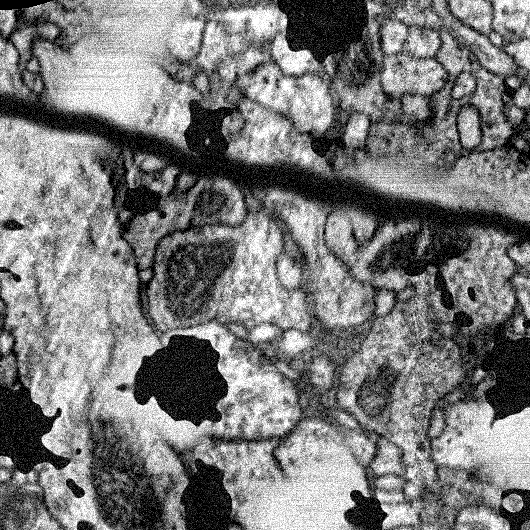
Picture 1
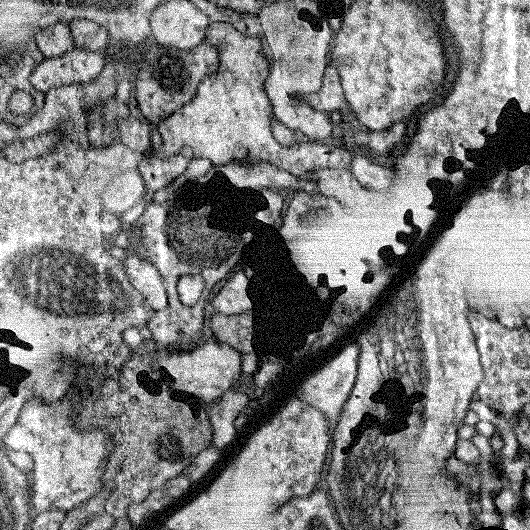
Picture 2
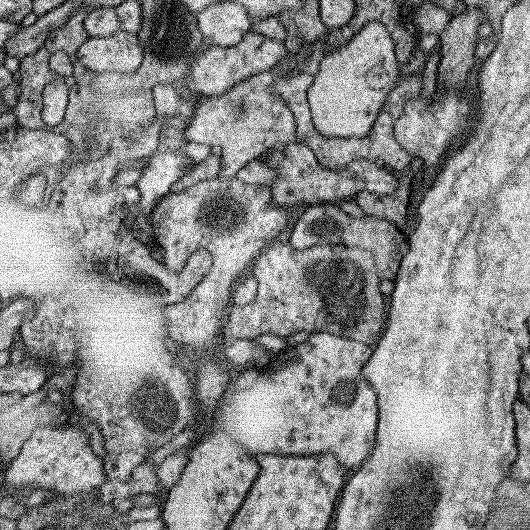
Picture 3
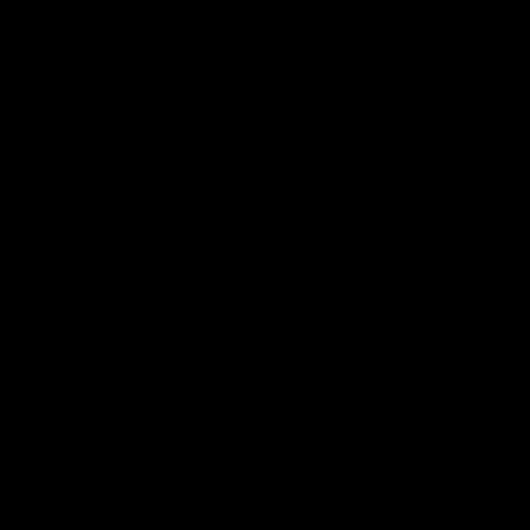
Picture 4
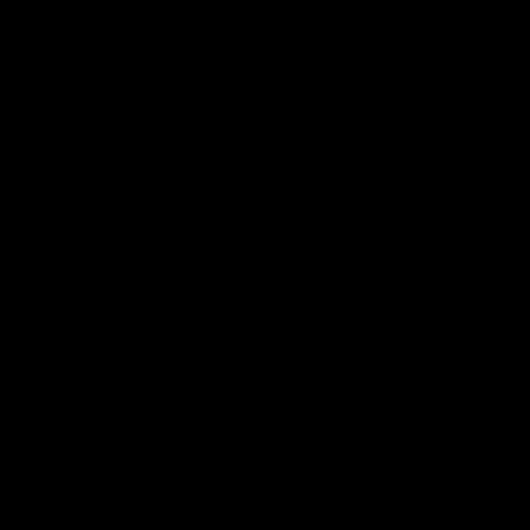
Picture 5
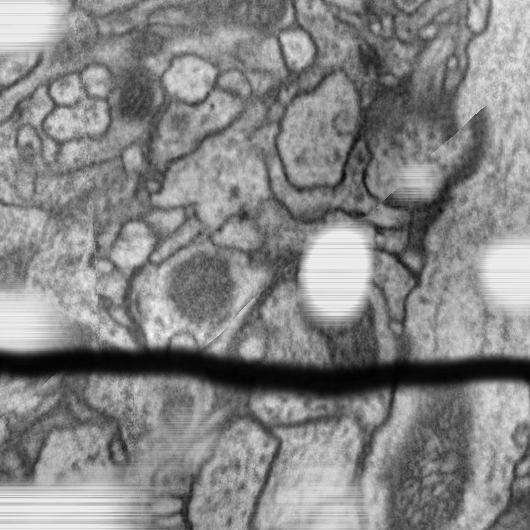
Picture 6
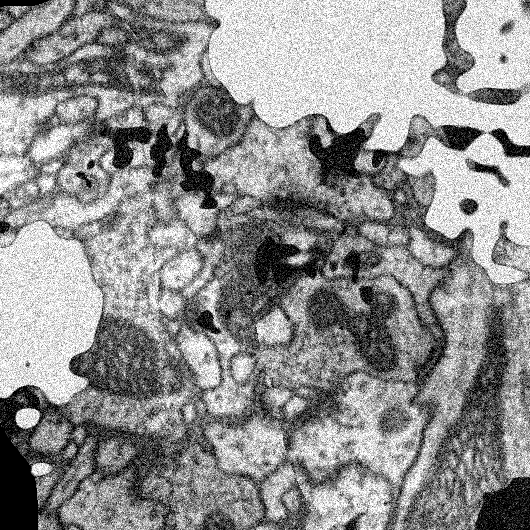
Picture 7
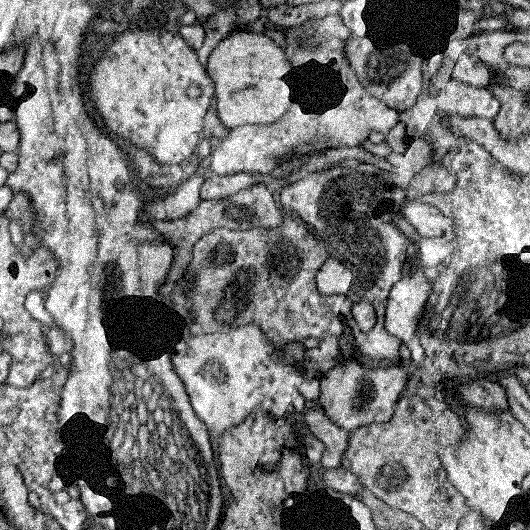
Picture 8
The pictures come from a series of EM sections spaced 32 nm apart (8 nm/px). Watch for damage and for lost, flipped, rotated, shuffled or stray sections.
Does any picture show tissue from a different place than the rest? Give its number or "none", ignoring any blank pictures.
none

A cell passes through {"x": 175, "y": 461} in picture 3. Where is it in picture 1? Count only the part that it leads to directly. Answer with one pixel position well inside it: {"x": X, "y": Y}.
{"x": 359, "y": 445}

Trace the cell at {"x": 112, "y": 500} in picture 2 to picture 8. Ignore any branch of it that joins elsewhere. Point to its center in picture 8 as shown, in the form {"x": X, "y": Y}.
{"x": 392, "y": 459}

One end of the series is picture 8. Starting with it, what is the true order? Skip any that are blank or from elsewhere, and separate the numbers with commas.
8, 7, 2, 6, 1, 3

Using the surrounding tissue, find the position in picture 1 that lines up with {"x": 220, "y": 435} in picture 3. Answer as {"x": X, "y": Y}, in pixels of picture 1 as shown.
{"x": 313, "y": 420}

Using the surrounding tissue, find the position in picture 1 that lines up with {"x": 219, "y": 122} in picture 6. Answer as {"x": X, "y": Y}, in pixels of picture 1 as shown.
{"x": 269, "y": 100}

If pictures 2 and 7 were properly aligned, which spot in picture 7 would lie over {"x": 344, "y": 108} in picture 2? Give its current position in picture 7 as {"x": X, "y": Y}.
{"x": 405, "y": 188}

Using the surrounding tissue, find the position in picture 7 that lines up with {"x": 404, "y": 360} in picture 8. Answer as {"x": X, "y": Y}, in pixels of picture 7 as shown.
{"x": 201, "y": 413}

